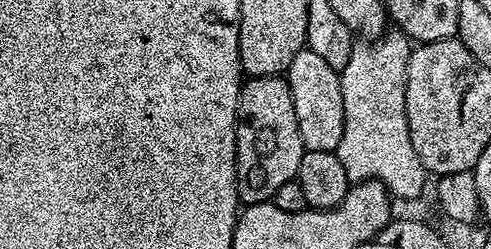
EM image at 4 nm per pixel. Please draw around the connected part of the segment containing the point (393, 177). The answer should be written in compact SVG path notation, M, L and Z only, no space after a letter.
M398 30L388 31L378 39L356 43L346 67L339 72L344 108L343 137L335 151L339 162L351 182L379 181L394 199L403 200L417 199L429 180L428 170L411 144L410 129L407 127L406 76L412 47L411 40L405 34Z

